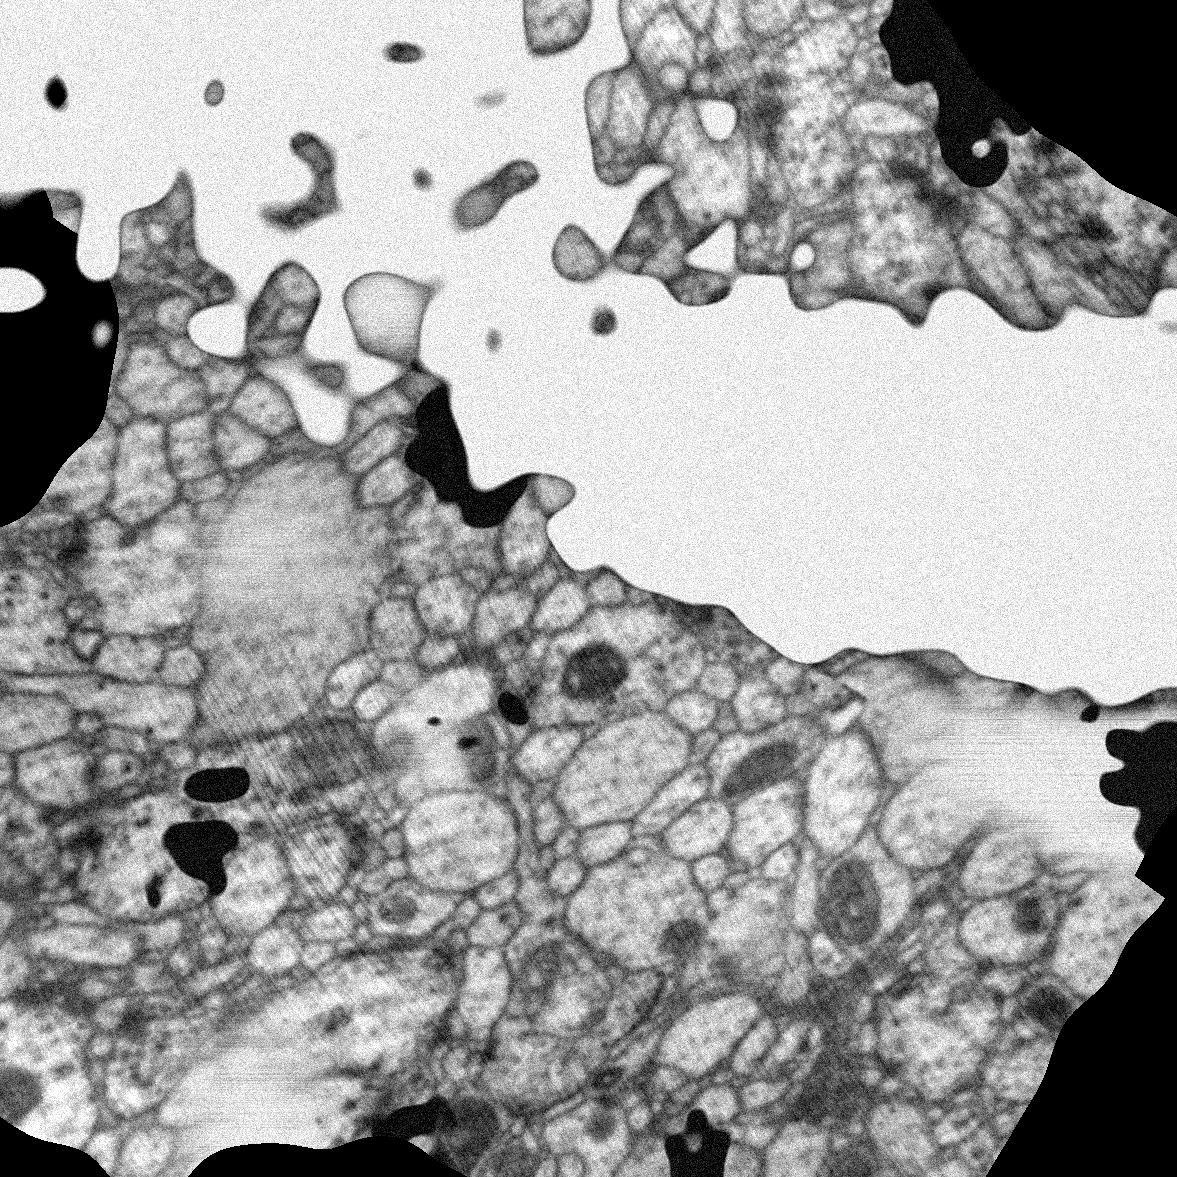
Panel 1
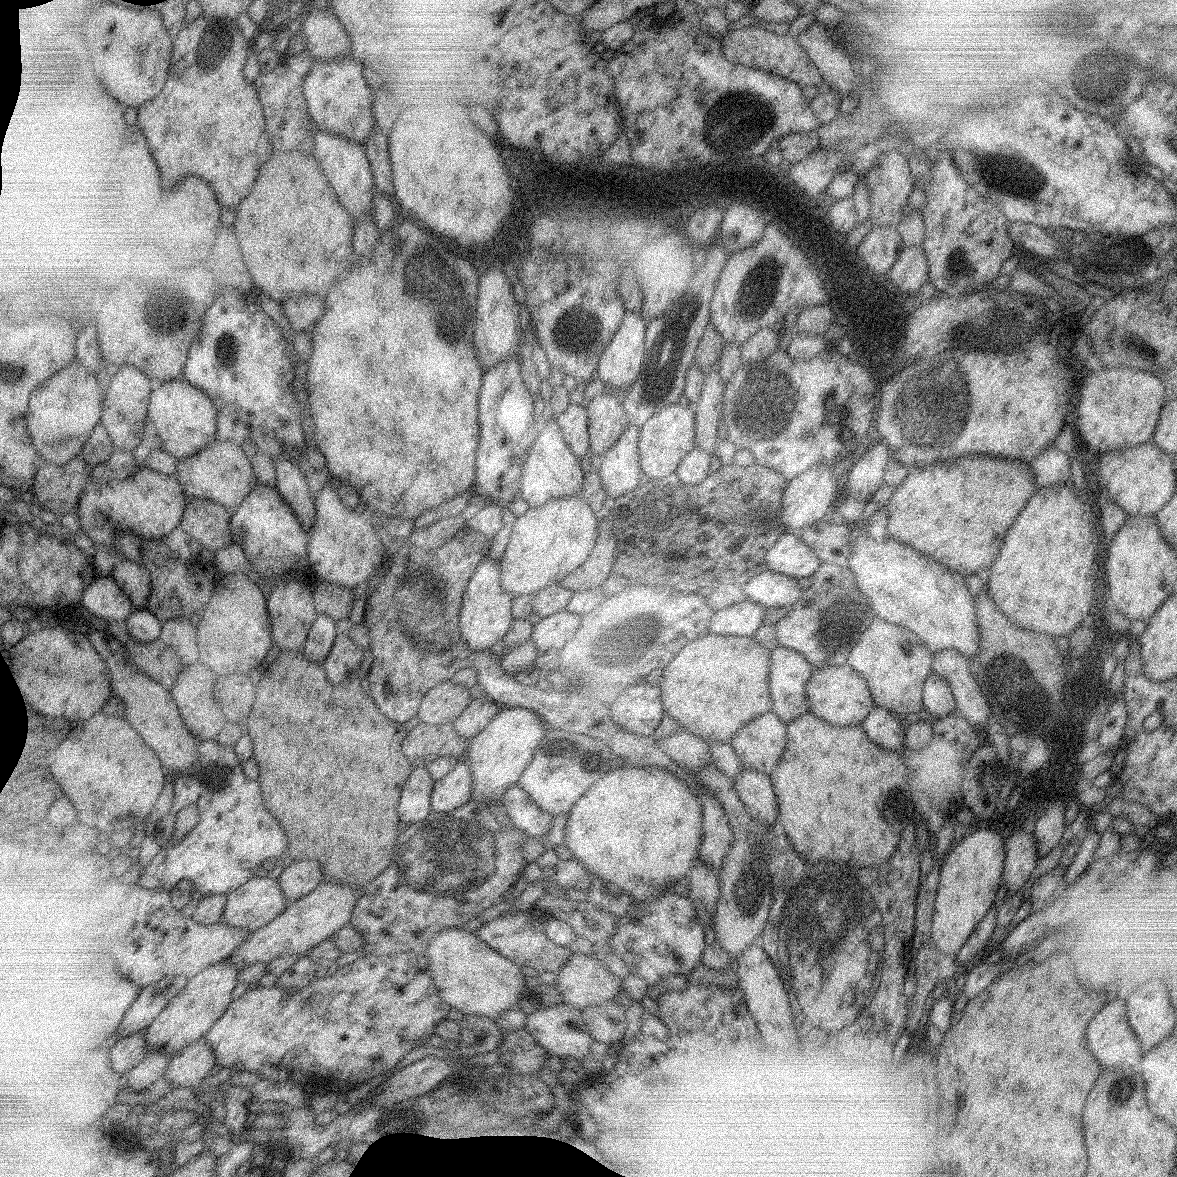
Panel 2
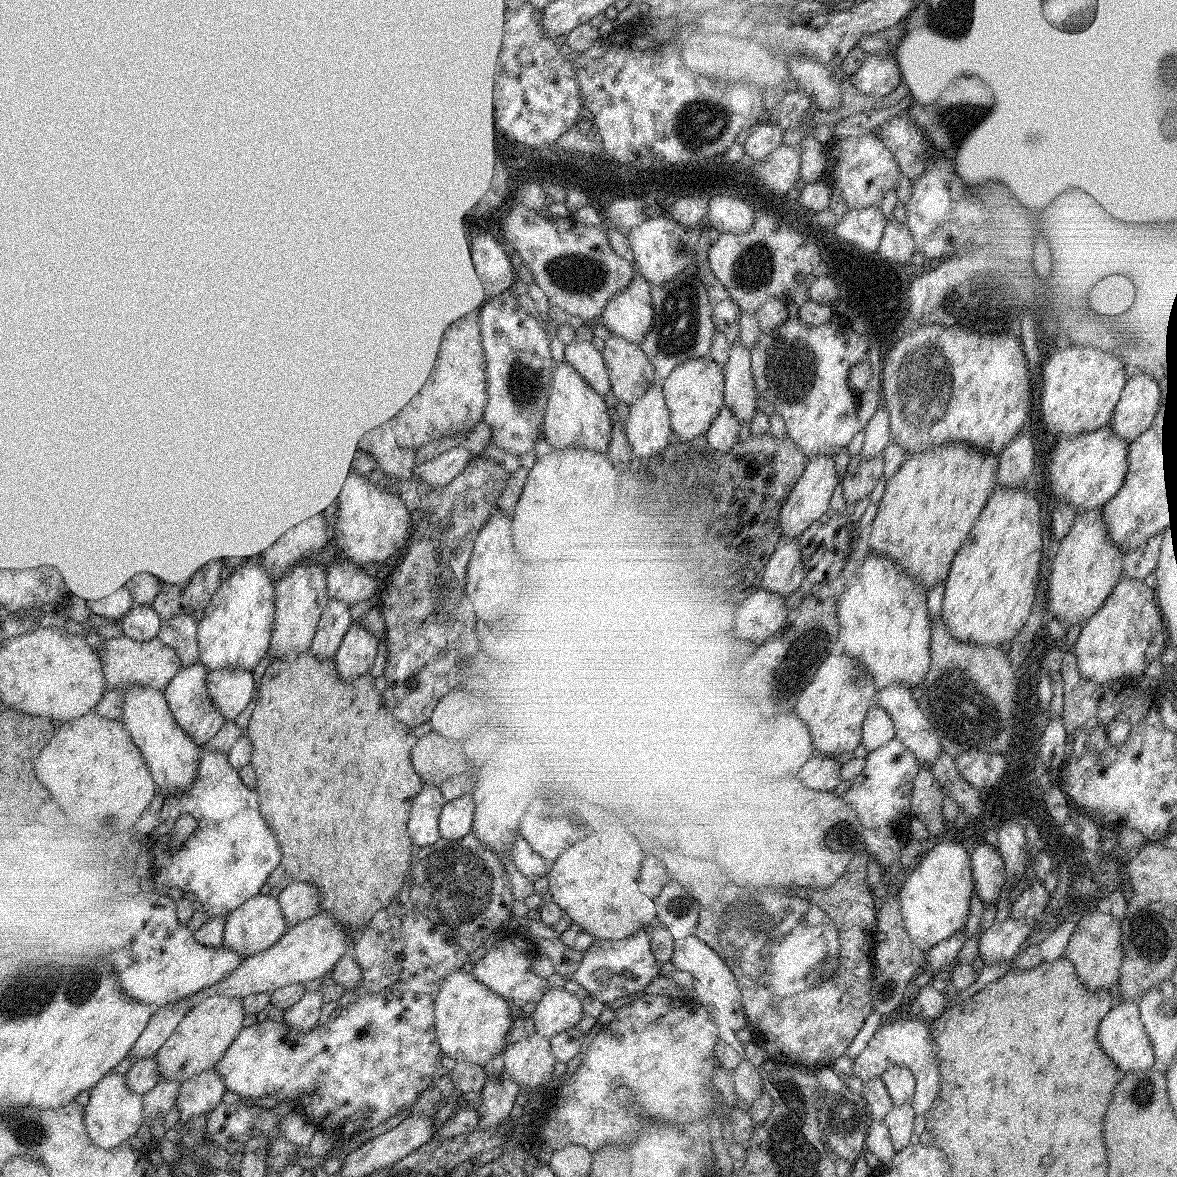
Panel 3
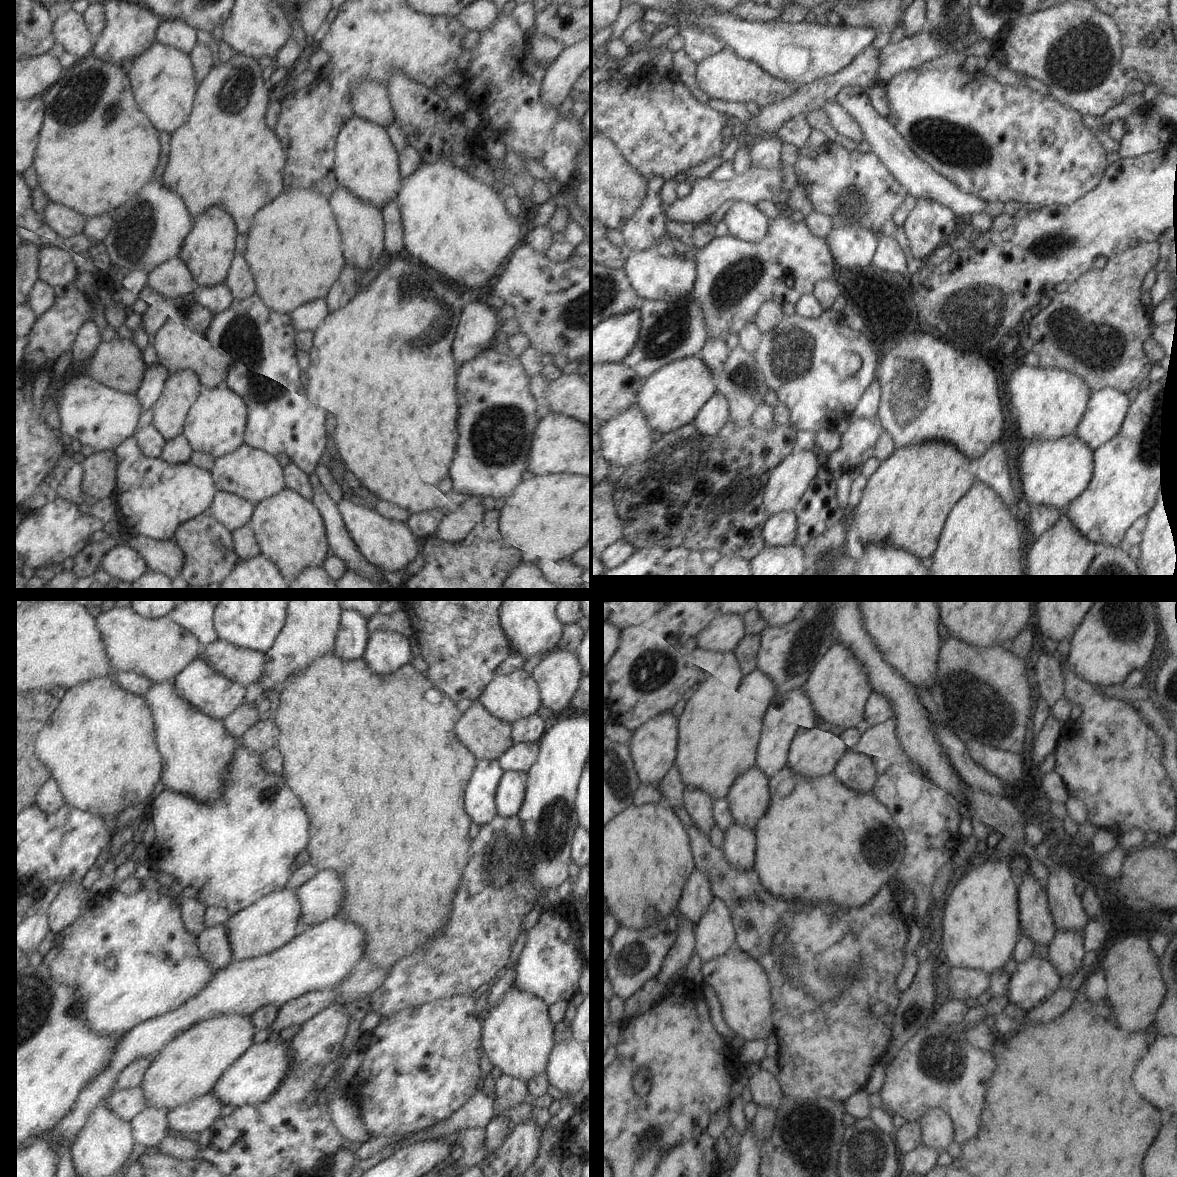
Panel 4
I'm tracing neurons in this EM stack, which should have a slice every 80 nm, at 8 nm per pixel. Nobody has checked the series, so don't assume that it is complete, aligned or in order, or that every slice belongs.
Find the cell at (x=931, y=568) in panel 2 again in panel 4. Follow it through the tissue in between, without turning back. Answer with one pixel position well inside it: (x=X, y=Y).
(x=903, y=617)

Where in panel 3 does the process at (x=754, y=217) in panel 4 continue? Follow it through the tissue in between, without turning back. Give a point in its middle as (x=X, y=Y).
(x=725, y=215)

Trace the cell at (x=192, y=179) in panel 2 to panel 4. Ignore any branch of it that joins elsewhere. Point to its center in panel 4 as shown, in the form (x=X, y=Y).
(x=207, y=253)

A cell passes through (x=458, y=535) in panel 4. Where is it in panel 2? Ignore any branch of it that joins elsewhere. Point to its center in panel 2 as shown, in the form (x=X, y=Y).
(x=430, y=538)

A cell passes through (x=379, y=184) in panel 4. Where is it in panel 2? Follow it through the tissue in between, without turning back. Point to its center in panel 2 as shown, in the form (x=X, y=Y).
(x=338, y=97)

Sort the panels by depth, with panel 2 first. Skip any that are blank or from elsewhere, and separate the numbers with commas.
2, 3, 1, 4

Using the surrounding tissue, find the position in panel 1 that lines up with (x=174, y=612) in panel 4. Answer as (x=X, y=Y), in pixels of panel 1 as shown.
(x=204, y=368)

